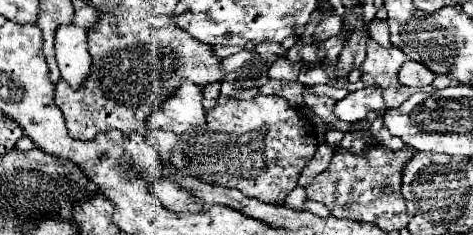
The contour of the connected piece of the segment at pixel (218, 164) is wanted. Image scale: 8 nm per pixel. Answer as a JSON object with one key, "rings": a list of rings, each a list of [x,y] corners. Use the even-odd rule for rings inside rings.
{"rings":[[[256,95],[252,99],[218,97],[216,107],[206,111],[206,125],[194,131],[182,133],[172,149],[170,165],[178,169],[184,177],[196,177],[210,185],[240,189],[246,197],[260,199],[264,203],[282,205],[286,195],[298,185],[298,177],[306,163],[314,157],[318,139],[312,123],[296,109],[292,109],[282,97],[276,95]]]}

